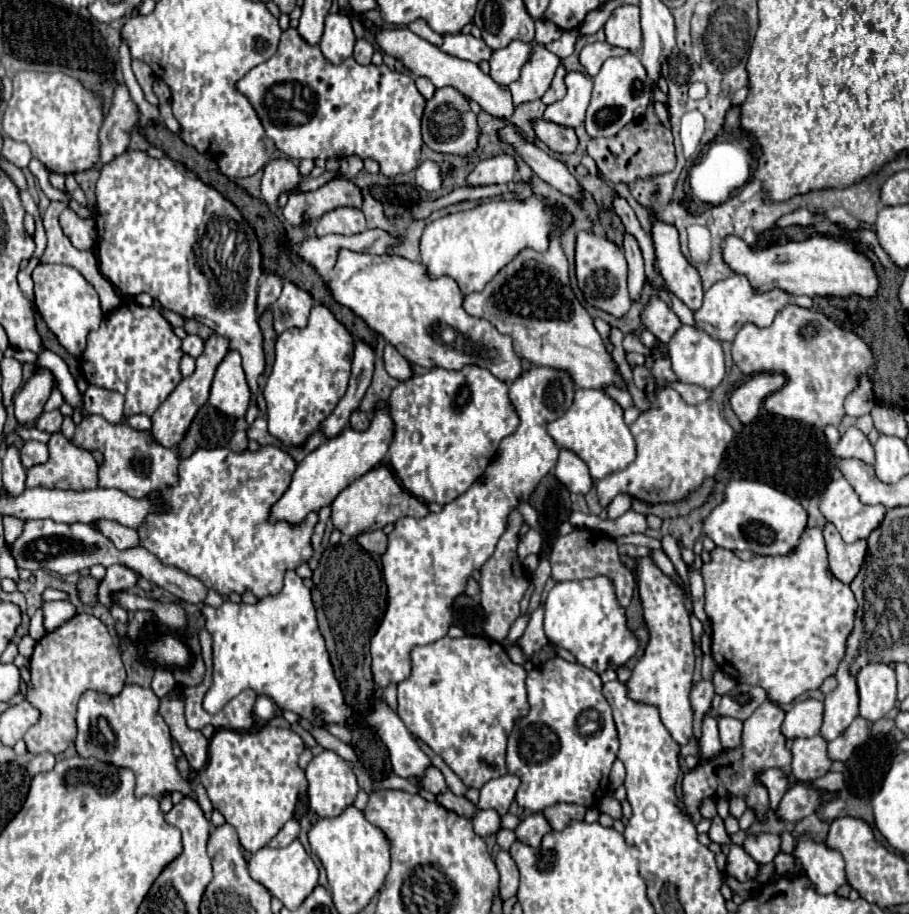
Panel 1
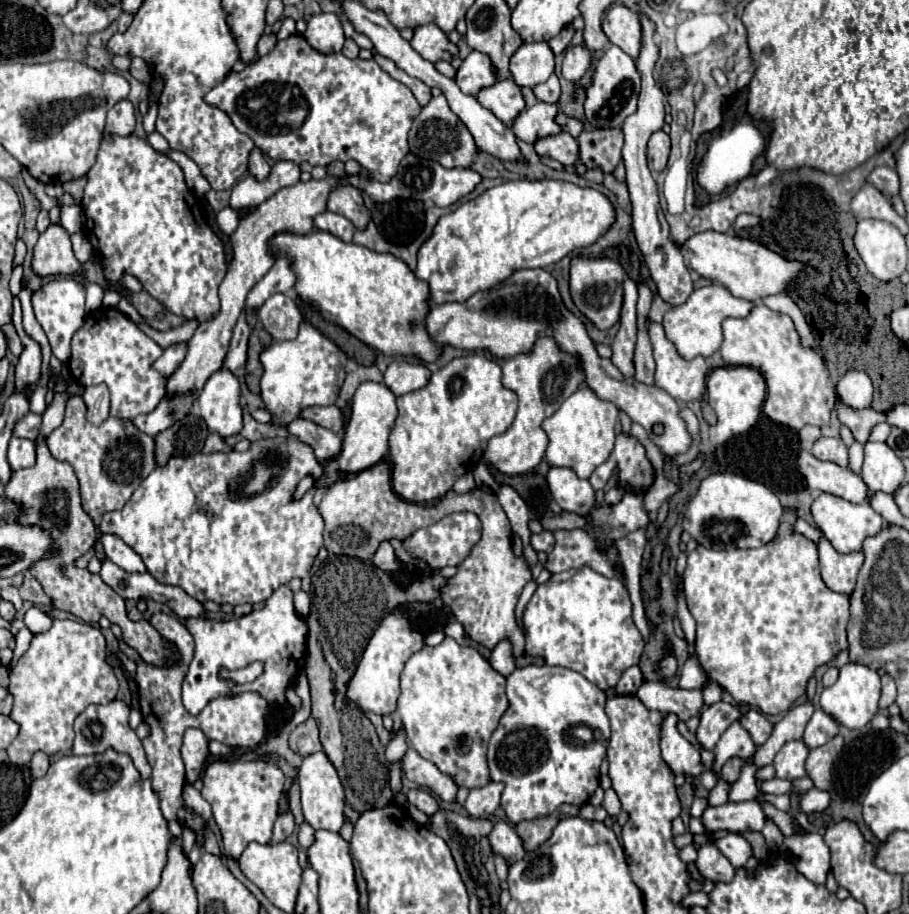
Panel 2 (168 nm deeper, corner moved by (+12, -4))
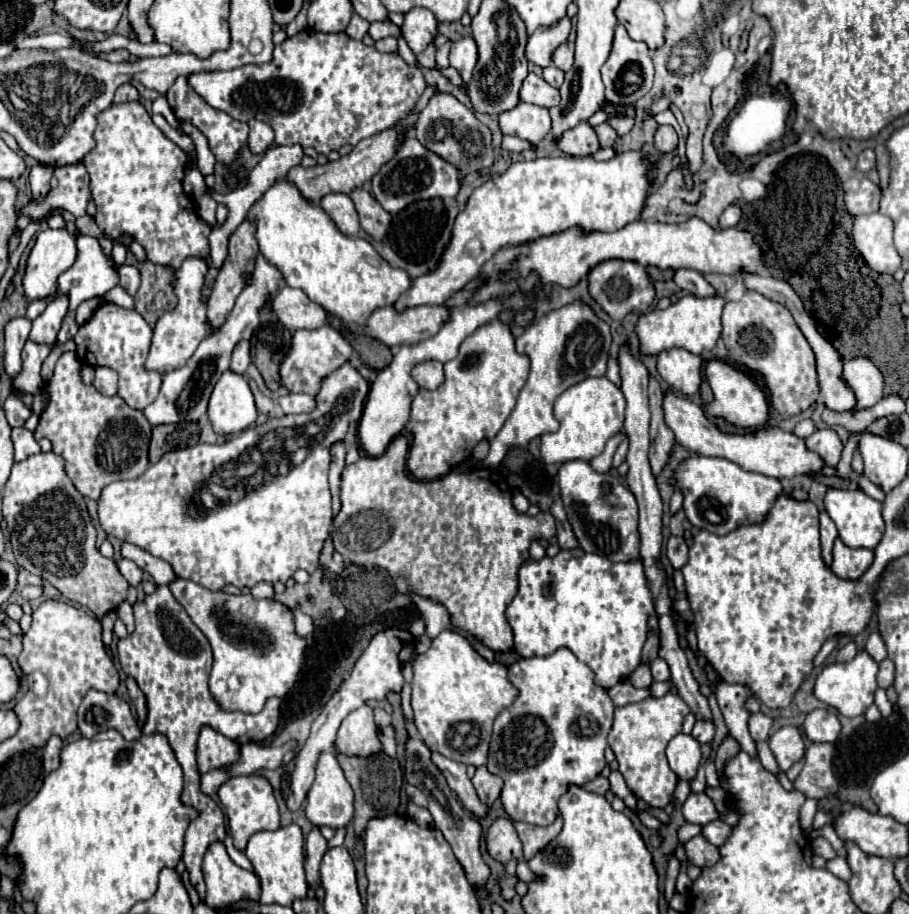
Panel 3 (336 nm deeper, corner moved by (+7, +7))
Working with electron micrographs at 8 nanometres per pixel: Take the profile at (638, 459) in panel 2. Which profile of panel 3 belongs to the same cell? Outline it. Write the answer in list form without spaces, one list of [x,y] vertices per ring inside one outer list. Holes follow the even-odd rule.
[[[615,434],[615,436],[607,442],[605,450],[603,450],[597,458],[593,458],[593,460],[589,462],[589,464],[593,466],[593,470],[597,470],[597,472],[609,472],[609,470],[611,470],[611,466],[613,466],[613,454],[615,454],[617,446],[621,444],[621,440],[623,440],[623,434]]]

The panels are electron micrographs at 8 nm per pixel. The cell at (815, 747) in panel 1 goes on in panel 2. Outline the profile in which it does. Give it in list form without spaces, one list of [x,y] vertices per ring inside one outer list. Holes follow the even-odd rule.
[[[790,741],[786,743],[774,757],[774,769],[776,769],[776,777],[778,779],[800,779],[806,777],[806,763],[808,757],[808,747],[804,745],[804,741]]]

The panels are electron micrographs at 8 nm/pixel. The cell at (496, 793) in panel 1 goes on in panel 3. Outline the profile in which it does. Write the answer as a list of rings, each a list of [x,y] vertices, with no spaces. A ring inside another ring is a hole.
[[[485,766],[477,768],[475,776],[473,776],[473,786],[477,790],[477,796],[483,804],[493,804],[499,794],[501,794],[501,788],[503,788],[503,780],[497,776],[497,774],[491,774]]]

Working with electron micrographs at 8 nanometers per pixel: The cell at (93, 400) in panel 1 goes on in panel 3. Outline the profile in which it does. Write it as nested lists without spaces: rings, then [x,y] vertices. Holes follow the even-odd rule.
[[[97,368],[93,386],[105,396],[115,396],[117,394],[117,372],[109,368]]]

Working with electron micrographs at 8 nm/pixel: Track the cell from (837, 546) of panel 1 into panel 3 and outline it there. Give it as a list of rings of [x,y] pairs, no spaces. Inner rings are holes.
[[[839,538],[833,546],[831,570],[845,580],[857,580],[871,566],[873,550],[867,548],[847,548]]]

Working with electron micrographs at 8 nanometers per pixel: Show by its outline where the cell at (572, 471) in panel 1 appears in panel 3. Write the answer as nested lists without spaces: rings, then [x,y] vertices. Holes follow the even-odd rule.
[[[569,460],[559,468],[561,500],[575,536],[585,552],[599,554],[611,562],[631,562],[639,558],[637,502],[629,488],[611,474],[597,474],[585,460]]]

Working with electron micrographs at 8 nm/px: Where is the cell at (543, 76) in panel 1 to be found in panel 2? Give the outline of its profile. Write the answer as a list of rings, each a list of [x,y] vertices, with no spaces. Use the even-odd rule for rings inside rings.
[[[524,43],[510,59],[512,79],[520,87],[536,87],[554,73],[554,53],[548,43]]]

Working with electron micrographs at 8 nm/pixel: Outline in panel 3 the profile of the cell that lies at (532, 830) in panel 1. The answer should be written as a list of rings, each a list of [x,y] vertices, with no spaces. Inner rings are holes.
[[[497,818],[487,830],[485,842],[489,854],[501,864],[507,864],[509,860],[523,860],[523,846],[511,818]]]

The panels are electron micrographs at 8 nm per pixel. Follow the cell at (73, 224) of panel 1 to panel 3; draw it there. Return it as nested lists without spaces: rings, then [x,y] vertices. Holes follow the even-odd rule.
[[[45,228],[37,234],[37,242],[29,254],[23,276],[25,296],[29,300],[43,298],[57,290],[57,276],[77,260],[75,236],[67,228]]]

